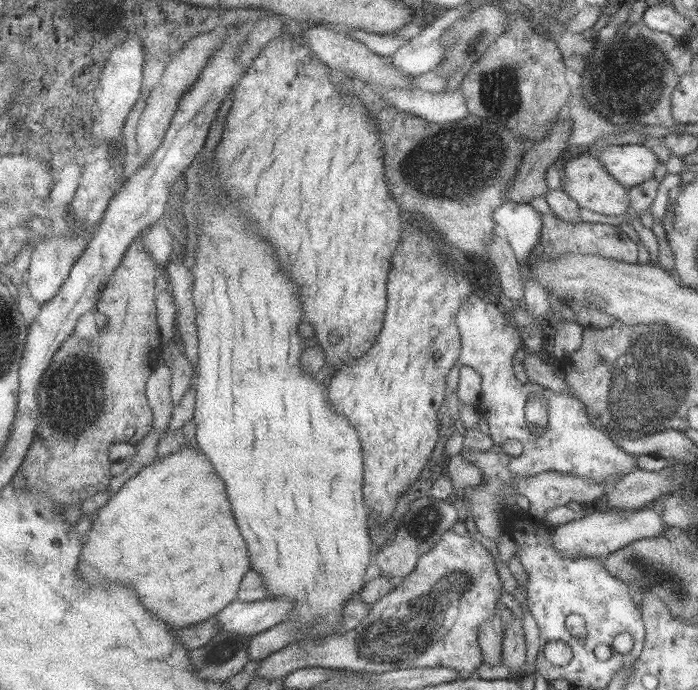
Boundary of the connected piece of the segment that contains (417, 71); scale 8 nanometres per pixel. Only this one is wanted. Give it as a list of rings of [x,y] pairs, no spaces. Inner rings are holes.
[[[465,2],[453,8],[440,10],[434,18],[429,19],[429,23],[419,35],[409,39],[389,55],[388,62],[399,71],[413,77],[434,71],[442,59],[444,48],[447,47],[438,41],[440,34],[454,22],[468,17],[468,14],[476,8],[477,6],[470,6]]]

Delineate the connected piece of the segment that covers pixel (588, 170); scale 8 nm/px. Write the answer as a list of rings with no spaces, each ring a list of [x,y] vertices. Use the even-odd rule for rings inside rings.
[[[584,150],[564,163],[560,176],[562,190],[571,197],[579,207],[603,216],[623,216],[628,212],[627,188],[621,186],[597,161],[595,155]]]

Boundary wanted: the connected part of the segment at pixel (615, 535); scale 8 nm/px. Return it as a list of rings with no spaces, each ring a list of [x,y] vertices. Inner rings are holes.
[[[645,506],[636,511],[610,509],[607,512],[594,511],[556,527],[550,527],[550,544],[561,555],[567,558],[579,557],[607,557],[623,548],[626,544],[642,538],[655,538],[663,529],[664,525],[659,517],[659,512]]]

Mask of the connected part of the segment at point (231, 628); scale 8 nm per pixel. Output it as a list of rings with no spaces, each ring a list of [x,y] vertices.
[[[238,599],[217,615],[222,633],[253,637],[291,619],[295,603],[289,599],[248,602]]]

